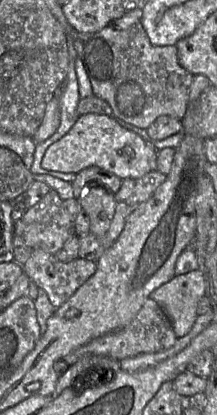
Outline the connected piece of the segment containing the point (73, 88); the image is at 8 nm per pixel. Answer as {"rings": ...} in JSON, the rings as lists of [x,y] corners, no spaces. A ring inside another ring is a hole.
{"rings":[[[69,42],[69,63],[64,82],[60,86],[60,124],[54,134],[41,143],[37,143],[34,153],[34,162],[30,167],[33,175],[50,175],[58,179],[73,182],[76,178],[74,173],[63,173],[59,171],[46,170],[42,167],[42,158],[48,147],[65,136],[79,118],[78,103],[80,101],[79,82],[75,71],[75,60],[77,53],[72,42]]]}

